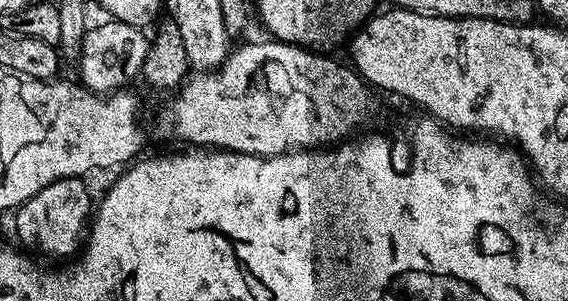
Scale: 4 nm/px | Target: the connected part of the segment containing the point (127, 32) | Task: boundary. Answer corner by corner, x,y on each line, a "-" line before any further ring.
115,21
107,22
100,23
97,27
96,24
89,26
80,46
80,58
78,60
79,82
101,97
111,96
113,93
127,88
128,82
135,75
137,78
143,72
150,46
149,36
141,28

